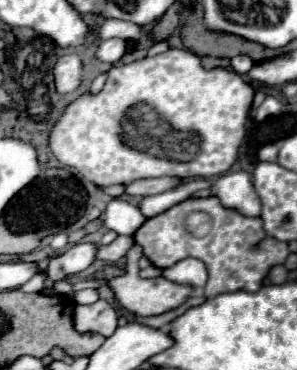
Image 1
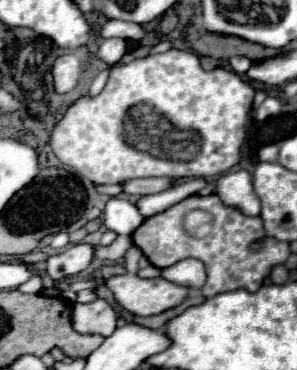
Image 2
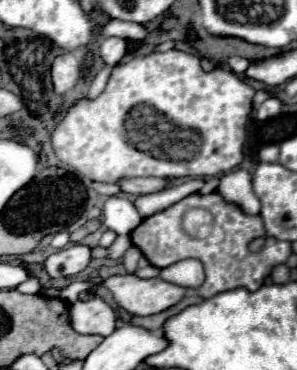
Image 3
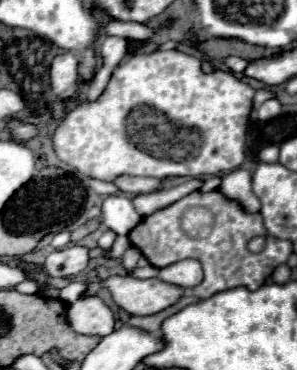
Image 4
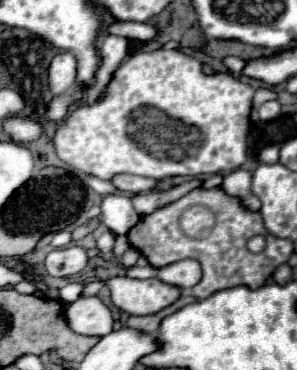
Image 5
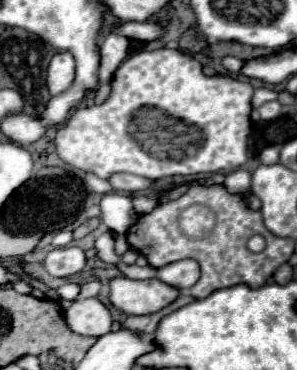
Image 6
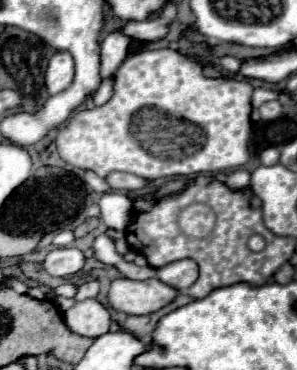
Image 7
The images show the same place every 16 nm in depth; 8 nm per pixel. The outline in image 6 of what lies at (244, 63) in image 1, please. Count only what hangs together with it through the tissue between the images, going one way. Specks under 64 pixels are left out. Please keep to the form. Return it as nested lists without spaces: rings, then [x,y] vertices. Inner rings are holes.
[[[226,56],[226,58],[222,58],[222,66],[228,70],[230,76],[238,76],[242,64],[244,64],[244,62],[242,62],[240,58],[234,58],[234,56]]]

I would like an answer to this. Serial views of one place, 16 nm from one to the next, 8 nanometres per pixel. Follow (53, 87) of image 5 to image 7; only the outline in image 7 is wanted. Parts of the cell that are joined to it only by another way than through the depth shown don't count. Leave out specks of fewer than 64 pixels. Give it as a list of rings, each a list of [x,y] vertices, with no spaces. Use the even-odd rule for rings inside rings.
[[[56,52],[46,68],[46,76],[44,76],[44,84],[48,94],[58,94],[64,88],[68,88],[68,84],[72,84],[72,76],[74,76],[74,60],[68,52]]]

